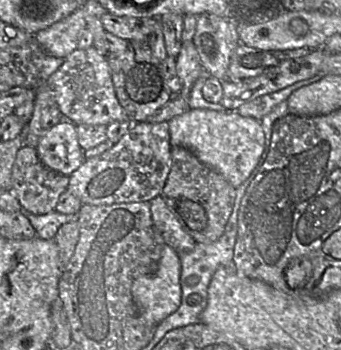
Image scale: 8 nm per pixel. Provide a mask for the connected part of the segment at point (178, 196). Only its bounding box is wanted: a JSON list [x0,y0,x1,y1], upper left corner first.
[160,147,237,244]

